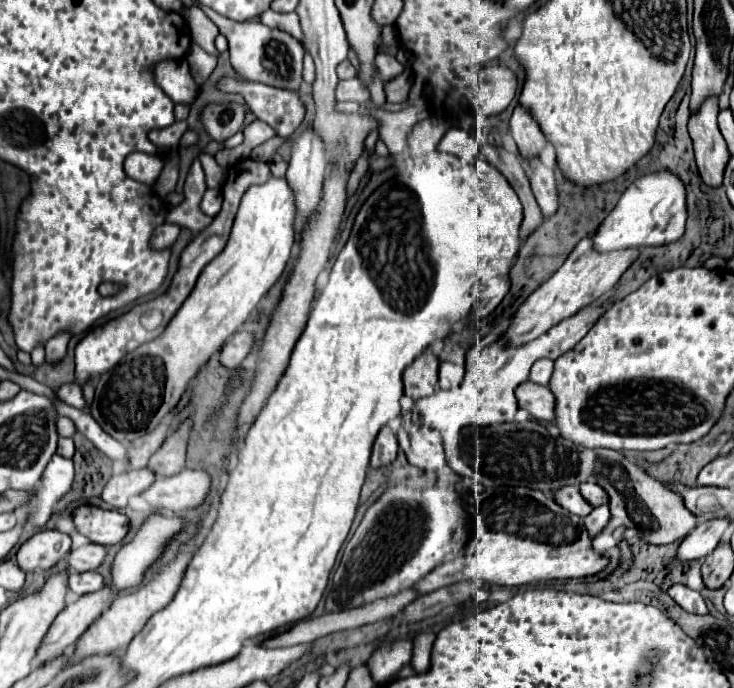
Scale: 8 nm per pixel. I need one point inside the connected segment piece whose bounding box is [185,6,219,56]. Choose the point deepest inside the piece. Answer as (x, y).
(204, 32)

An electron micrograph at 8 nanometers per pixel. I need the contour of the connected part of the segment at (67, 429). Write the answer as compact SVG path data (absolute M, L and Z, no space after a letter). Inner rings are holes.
M59 416L57 420L57 432L59 436L73 436L75 434L75 424L71 422L71 418L65 418L65 416Z

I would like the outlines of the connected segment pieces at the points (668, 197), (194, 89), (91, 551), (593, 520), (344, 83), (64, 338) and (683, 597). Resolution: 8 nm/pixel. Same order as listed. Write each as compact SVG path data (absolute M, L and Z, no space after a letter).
M659 170L637 178L619 198L617 206L597 228L593 238L599 252L623 250L623 248L641 248L641 246L661 246L677 242L685 234L687 222L687 192L681 178L671 170Z
M165 60L157 64L153 70L157 84L165 90L165 94L175 104L187 104L191 106L199 94L199 86L195 84L187 60Z
M85 544L77 550L71 550L69 552L69 558L67 558L67 564L73 572L87 572L87 570L95 570L103 558L107 554L107 548L105 546L99 546L99 544Z
M597 506L593 508L593 512L589 514L589 518L585 518L585 526L589 530L591 536L597 536L609 522L611 514L609 514L609 506Z
M341 80L337 84L337 100L339 102L367 102L369 90L361 80Z
M59 332L59 336L55 336L53 340L47 340L47 344L45 344L47 362L61 360L65 356L65 352L67 352L69 340L71 340L71 336L67 336L67 332Z
M675 584L669 588L667 592L685 612L691 612L691 614L707 614L707 606L705 606L705 600L699 592L683 586L683 584Z

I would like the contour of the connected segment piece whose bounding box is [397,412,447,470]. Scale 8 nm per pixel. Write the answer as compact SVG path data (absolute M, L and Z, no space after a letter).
M407 412L401 414L401 428L397 438L411 464L423 470L439 470L447 464L441 434L431 432L431 428L415 428L415 424L407 420Z

